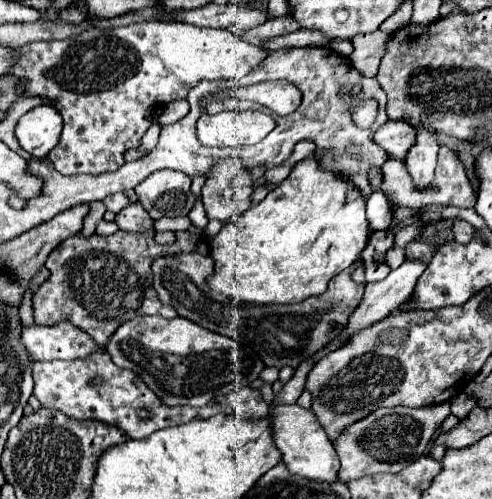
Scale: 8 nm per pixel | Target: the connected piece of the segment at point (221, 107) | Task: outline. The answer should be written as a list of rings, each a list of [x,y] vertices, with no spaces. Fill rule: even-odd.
[[[286,48],[286,50],[276,50],[274,54],[270,54],[270,58],[266,60],[264,66],[266,66],[264,70],[256,70],[254,74],[242,78],[242,86],[268,82],[268,80],[276,80],[276,78],[292,82],[302,92],[302,104],[298,106],[296,112],[292,112],[288,116],[278,116],[270,108],[266,108],[258,102],[240,102],[236,98],[230,98],[230,100],[224,100],[224,102],[212,102],[208,106],[208,114],[226,112],[226,110],[264,110],[266,114],[270,114],[276,120],[276,128],[268,134],[266,140],[262,140],[256,146],[244,148],[246,168],[252,170],[254,166],[260,166],[260,168],[268,170],[268,168],[274,168],[274,166],[282,166],[290,158],[290,154],[292,154],[292,150],[298,142],[310,140],[310,142],[316,144],[314,158],[324,170],[330,170],[332,174],[342,174],[342,178],[348,178],[364,198],[368,198],[372,192],[376,192],[376,188],[370,184],[368,172],[370,172],[370,168],[380,170],[380,166],[388,158],[388,154],[378,144],[374,144],[372,138],[370,138],[370,134],[374,134],[374,130],[378,130],[382,124],[388,122],[386,94],[380,88],[378,80],[358,74],[354,68],[350,68],[350,62],[342,56],[338,56],[332,48]],[[352,84],[362,84],[364,96],[376,98],[378,104],[380,104],[378,118],[376,118],[376,122],[370,130],[356,128],[350,120],[346,102],[342,102],[338,98],[338,94],[348,92],[352,88]]]

